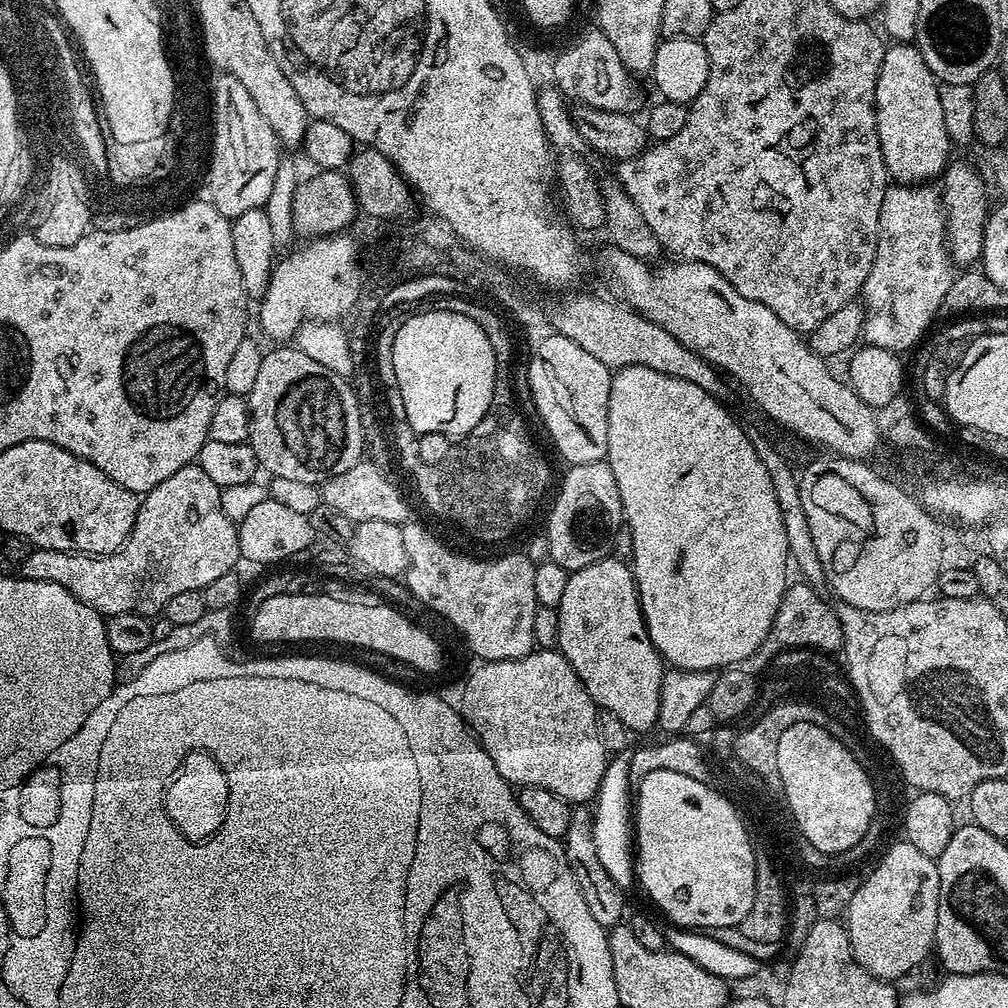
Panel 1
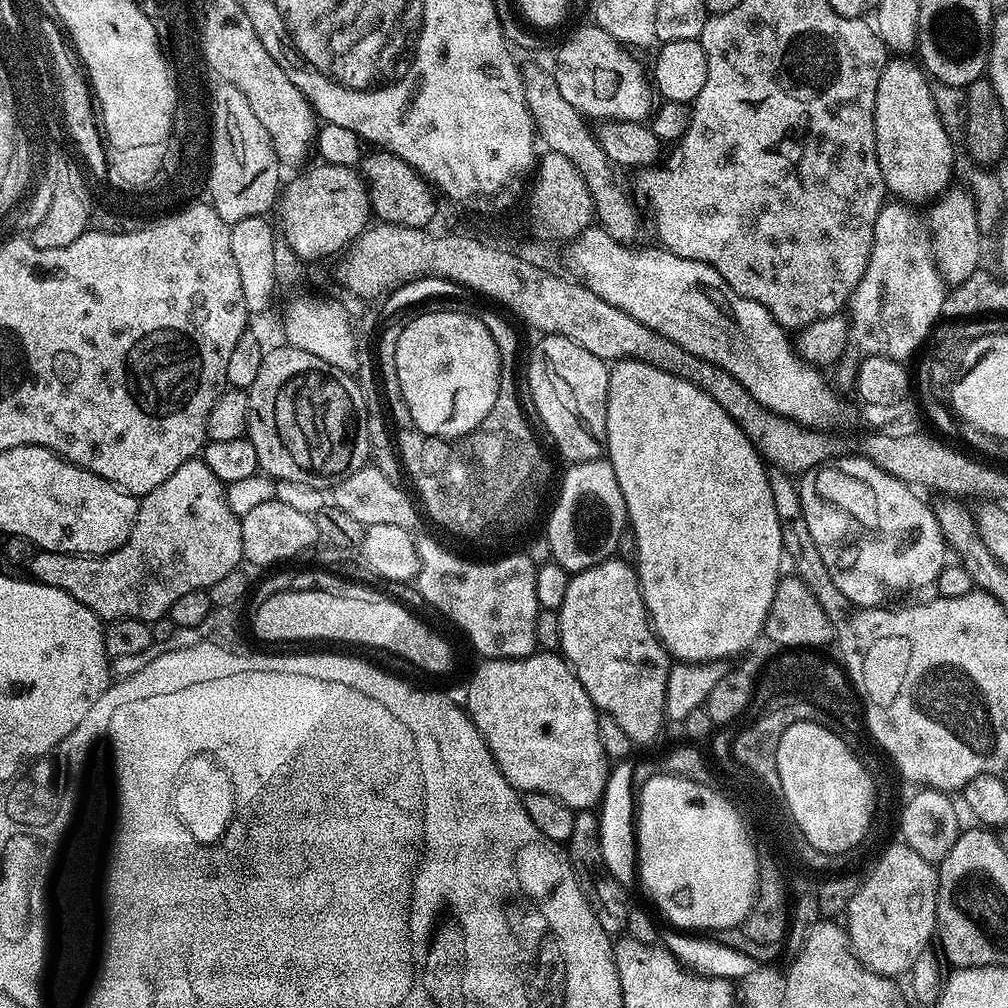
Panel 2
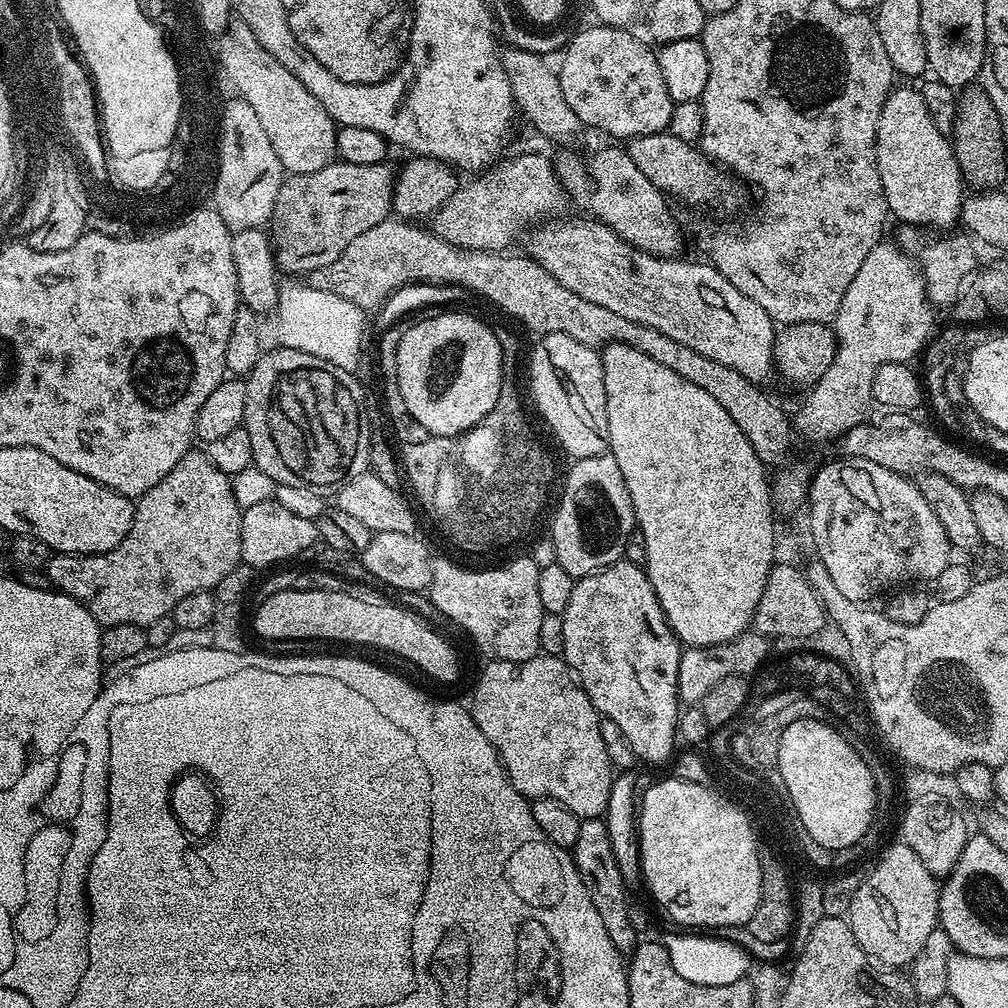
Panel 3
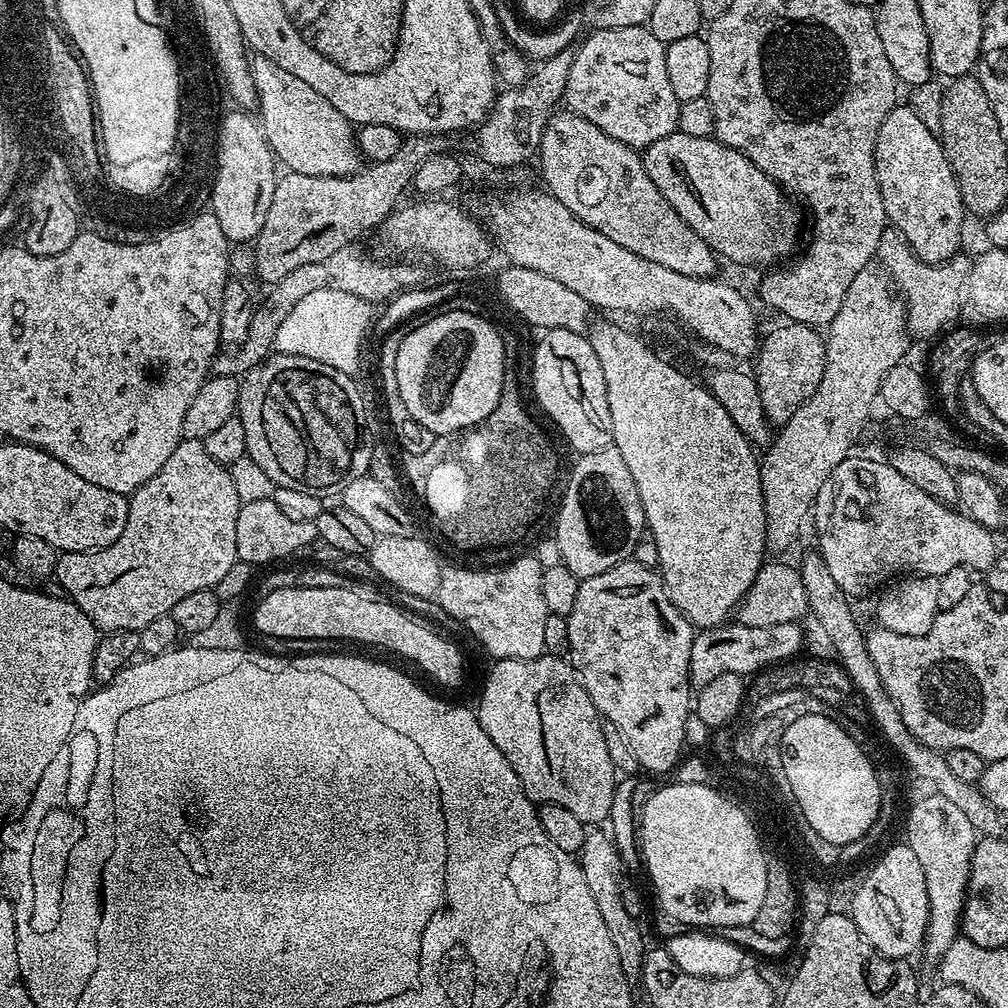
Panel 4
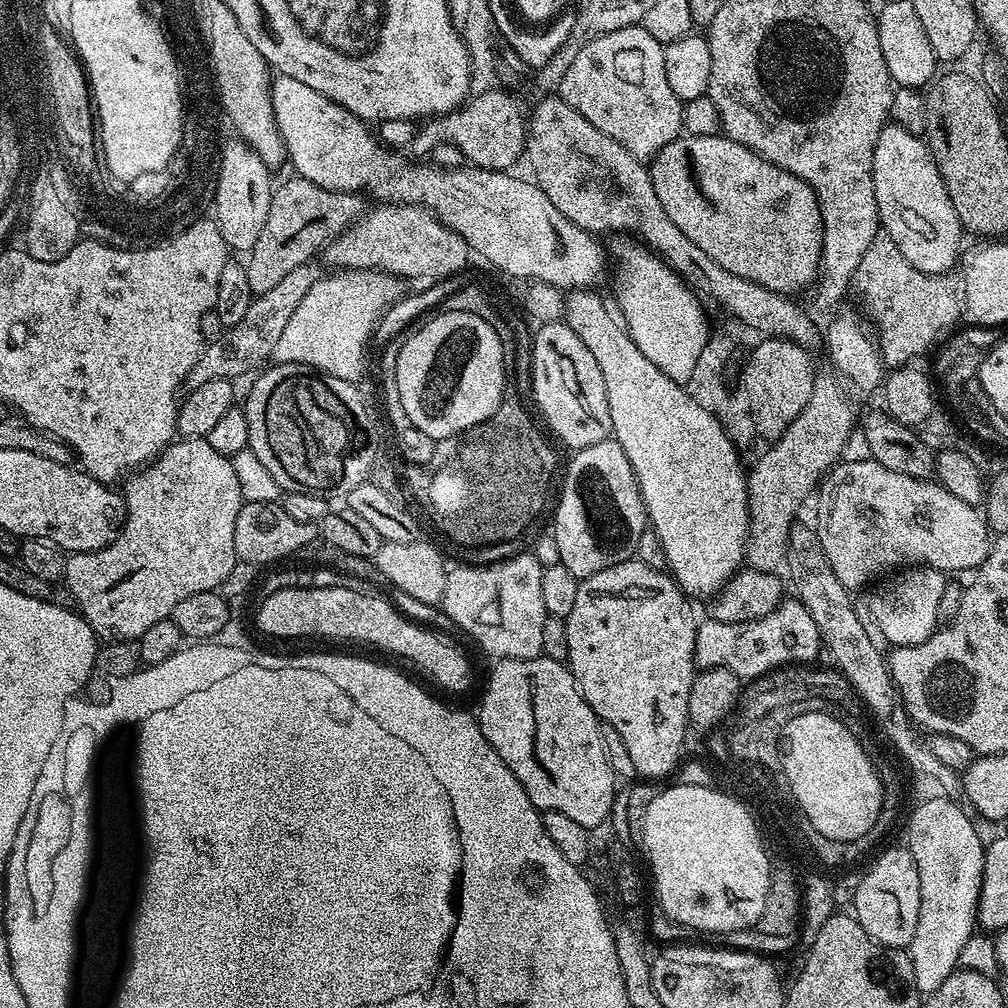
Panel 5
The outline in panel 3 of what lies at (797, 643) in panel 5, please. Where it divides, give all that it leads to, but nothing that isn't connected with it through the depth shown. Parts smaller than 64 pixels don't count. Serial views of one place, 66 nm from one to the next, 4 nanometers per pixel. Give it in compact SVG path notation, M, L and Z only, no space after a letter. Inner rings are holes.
M749 630L736 636L730 642L722 642L705 648L685 647L680 653L676 679L676 694L681 705L698 706L704 701L706 694L710 694L711 688L718 686L718 682L722 682L722 678L731 676L748 678L760 672L762 665L768 660L766 659L768 645L770 645L769 641L759 632Z

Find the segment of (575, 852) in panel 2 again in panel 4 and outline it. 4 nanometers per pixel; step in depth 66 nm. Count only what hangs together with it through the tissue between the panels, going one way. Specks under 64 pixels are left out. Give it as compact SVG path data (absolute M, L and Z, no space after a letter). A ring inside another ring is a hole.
M592 830L582 842L578 859L580 872L586 878L586 886L590 890L590 895L593 896L599 912L602 913L602 923L610 933L614 950L618 954L618 962L622 962L622 974L626 974L629 982L639 981L640 971L644 965L646 943L644 944L644 932L639 928L638 920L626 914L622 903L622 890L626 887L626 880L624 880L626 867L619 854L618 846L615 845L607 831Z

